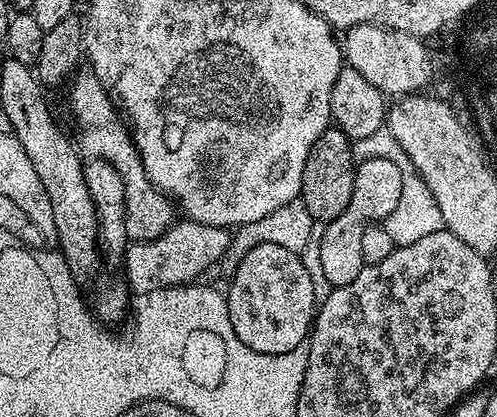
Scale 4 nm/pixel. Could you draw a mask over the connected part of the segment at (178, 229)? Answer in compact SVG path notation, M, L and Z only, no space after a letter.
M181 219L174 222L159 239L132 242L123 255L124 278L133 293L167 289L173 285L188 284L196 280L205 269L218 264L230 245L232 232L214 224Z

